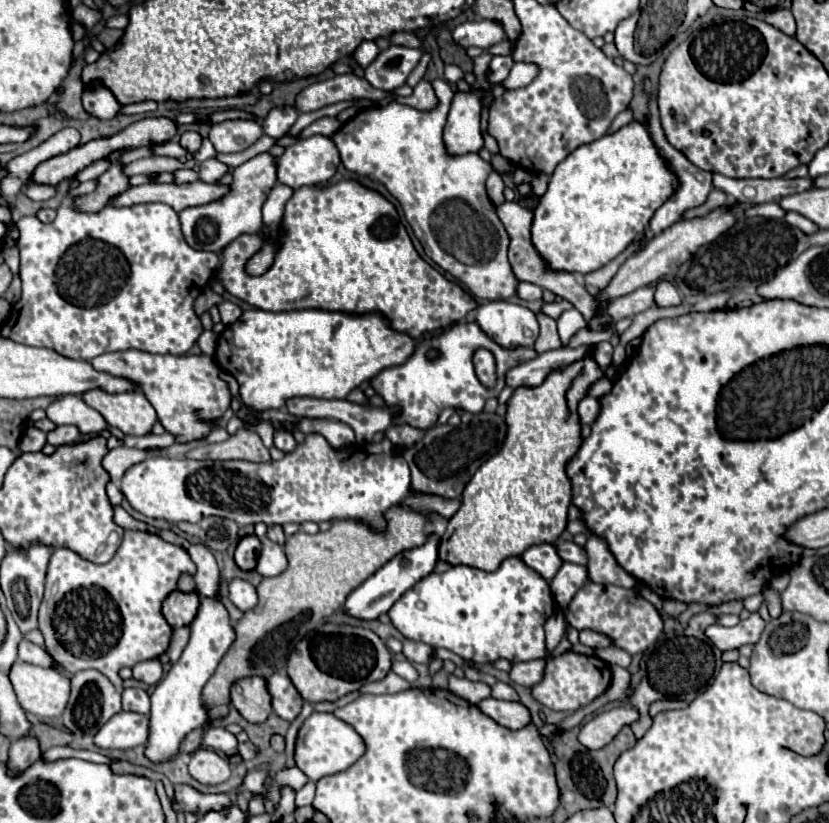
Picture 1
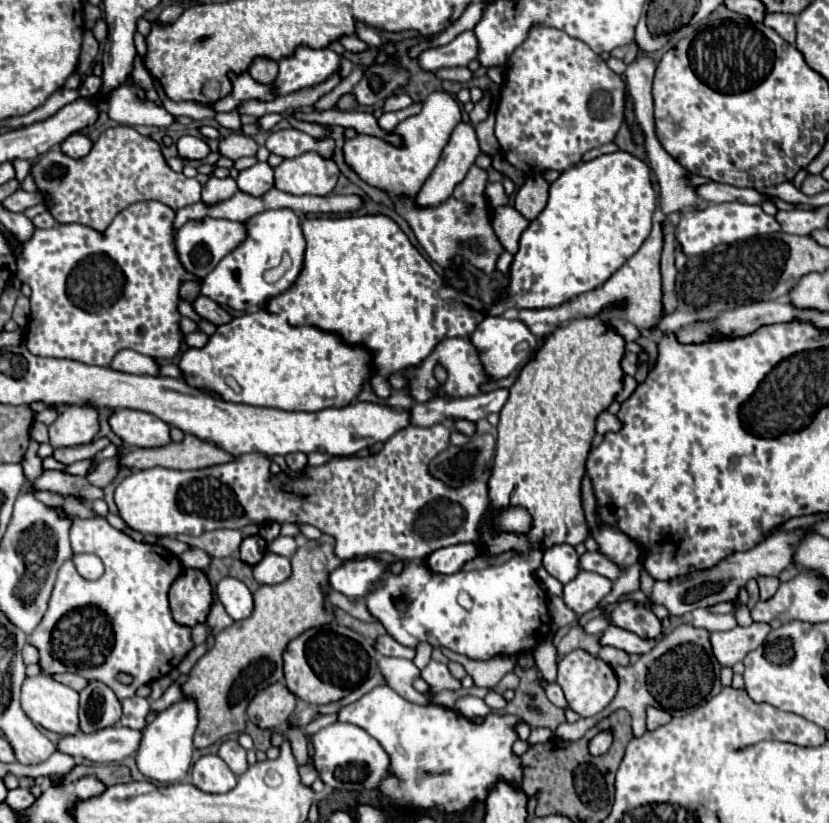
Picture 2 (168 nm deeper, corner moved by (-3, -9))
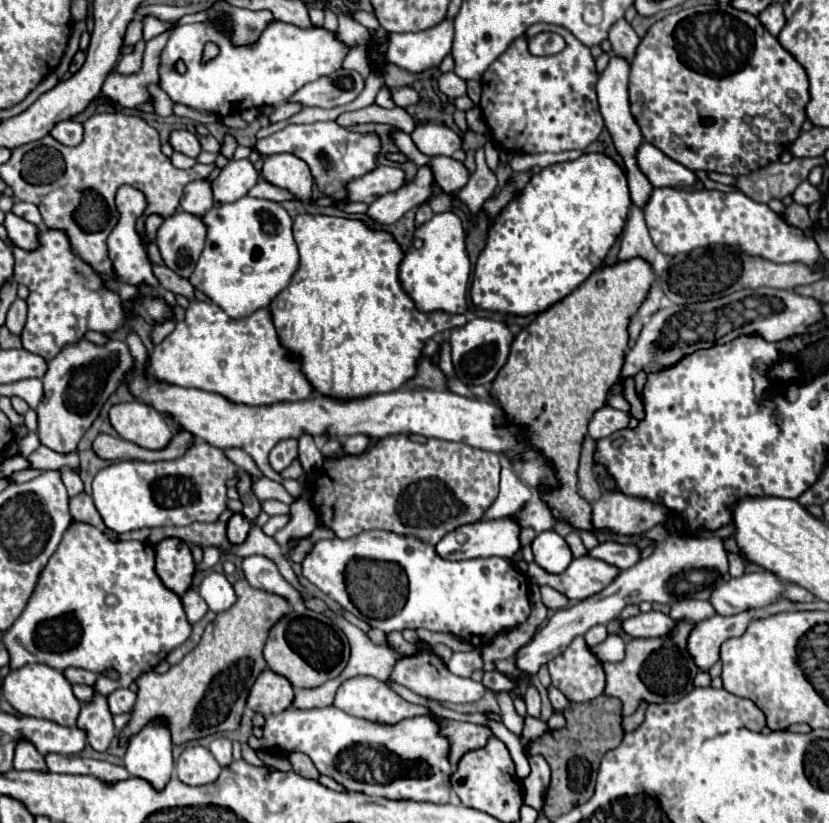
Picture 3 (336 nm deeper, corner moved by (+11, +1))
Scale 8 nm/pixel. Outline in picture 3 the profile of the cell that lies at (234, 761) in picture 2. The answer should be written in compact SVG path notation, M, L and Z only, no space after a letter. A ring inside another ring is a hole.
M225 737L215 739L215 741L209 745L209 751L211 751L213 757L219 761L221 767L227 767L227 765L233 761L233 755L231 755L231 741L225 739Z

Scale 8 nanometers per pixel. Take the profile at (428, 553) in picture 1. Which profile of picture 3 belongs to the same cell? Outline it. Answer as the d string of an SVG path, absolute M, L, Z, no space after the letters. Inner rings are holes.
M503 517L495 521L477 521L473 525L461 525L457 529L469 537L465 545L455 541L455 531L447 533L437 543L437 553L443 559L461 561L473 557L505 557L511 559L521 549L519 521L515 517Z

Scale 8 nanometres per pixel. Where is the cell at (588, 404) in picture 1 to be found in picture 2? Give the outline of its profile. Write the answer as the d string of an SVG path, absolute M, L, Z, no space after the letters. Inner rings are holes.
M607 411L599 413L599 417L597 417L597 433L605 435L609 431L619 431L619 429L621 429L621 423L619 423L619 419L615 415L611 415Z

